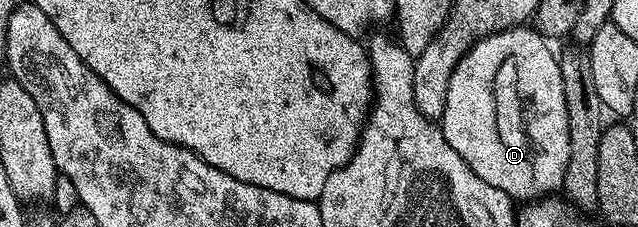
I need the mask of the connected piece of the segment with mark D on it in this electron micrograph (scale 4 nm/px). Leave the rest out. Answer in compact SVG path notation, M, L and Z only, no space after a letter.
M525 24L512 28L501 28L497 33L488 34L485 38L478 38L474 42L465 57L459 60L457 67L451 72L450 86L447 88L446 94L446 107L443 108L443 114L439 119L445 142L451 144L451 148L455 148L455 152L459 152L459 156L463 156L463 160L467 160L471 172L475 172L475 176L479 176L479 180L487 180L487 184L491 184L491 188L499 188L514 200L536 200L560 191L564 184L564 172L567 170L568 162L567 100L563 92L561 63L558 55L556 53L553 55L553 50L549 47L552 45L547 41L545 35L533 28L528 30L529 28Z

